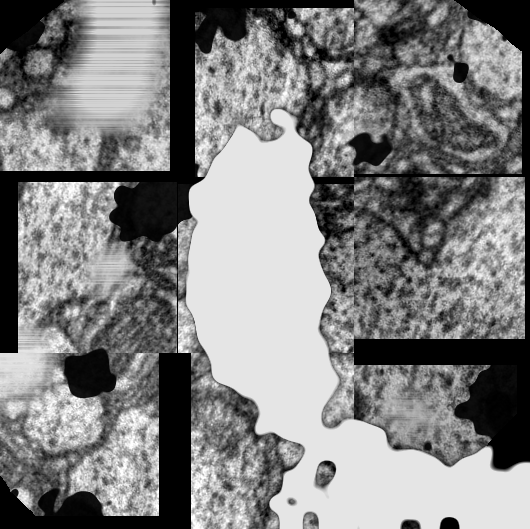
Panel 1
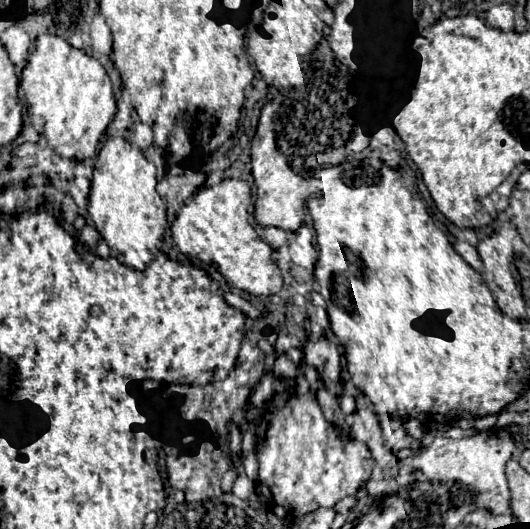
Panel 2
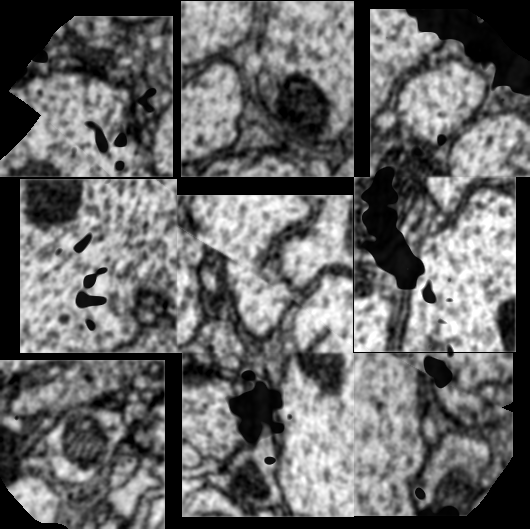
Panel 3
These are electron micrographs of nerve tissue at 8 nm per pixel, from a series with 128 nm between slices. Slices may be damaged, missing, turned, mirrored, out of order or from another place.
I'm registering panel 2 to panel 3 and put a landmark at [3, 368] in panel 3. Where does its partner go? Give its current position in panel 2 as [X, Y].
[134, 520]

